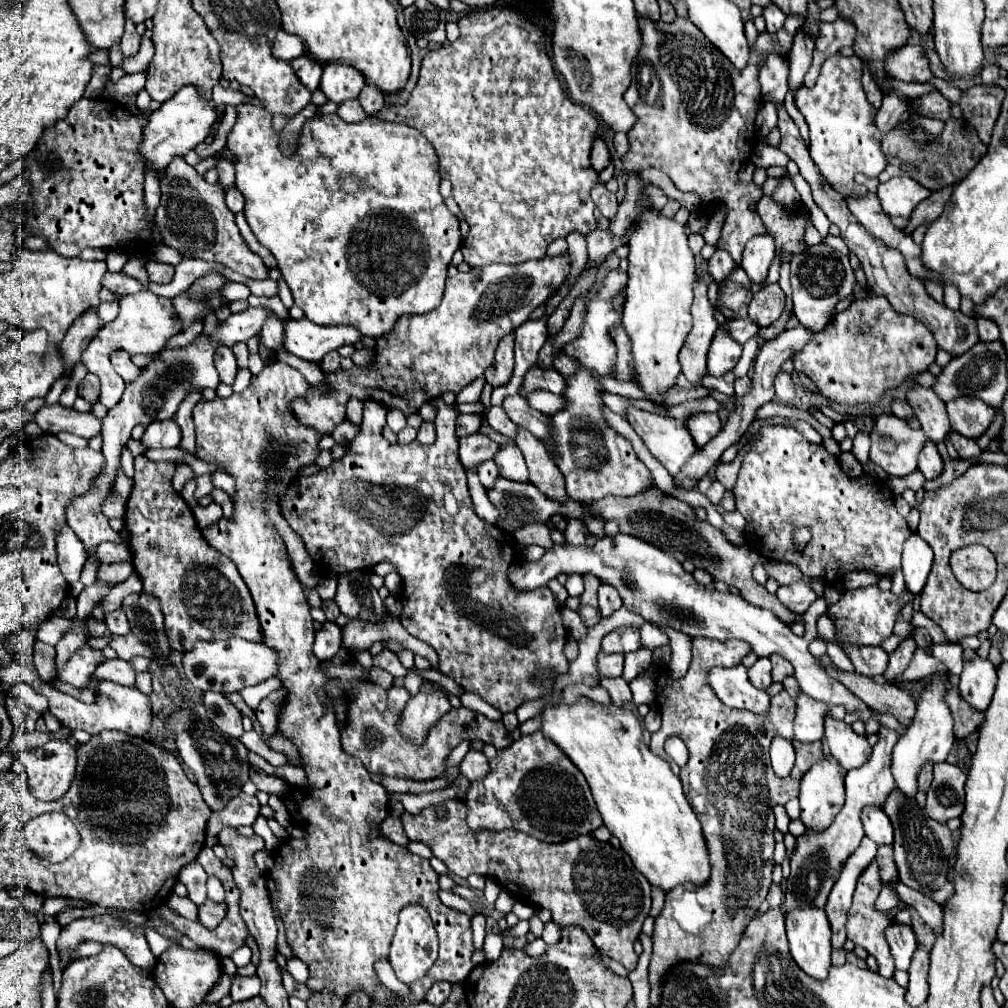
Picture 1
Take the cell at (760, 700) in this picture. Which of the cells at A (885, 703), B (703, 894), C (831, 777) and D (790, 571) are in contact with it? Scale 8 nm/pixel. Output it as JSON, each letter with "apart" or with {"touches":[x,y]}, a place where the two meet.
{"A":"apart","B":{"touches":[727,704]},"C":"apart","D":"apart"}

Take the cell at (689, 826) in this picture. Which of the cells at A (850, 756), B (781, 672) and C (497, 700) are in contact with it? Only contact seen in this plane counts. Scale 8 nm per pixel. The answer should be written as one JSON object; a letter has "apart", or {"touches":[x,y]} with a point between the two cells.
{"A":"apart","B":"apart","C":{"touches":[535,674]}}

